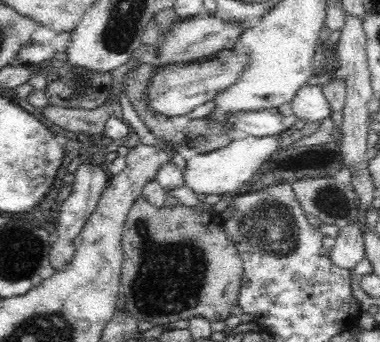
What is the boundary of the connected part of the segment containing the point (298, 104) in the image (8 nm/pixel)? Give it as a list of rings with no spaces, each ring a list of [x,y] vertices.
[[[305,84],[297,90],[297,94],[290,102],[293,113],[303,122],[319,122],[331,116],[332,110],[329,102],[319,86]]]

